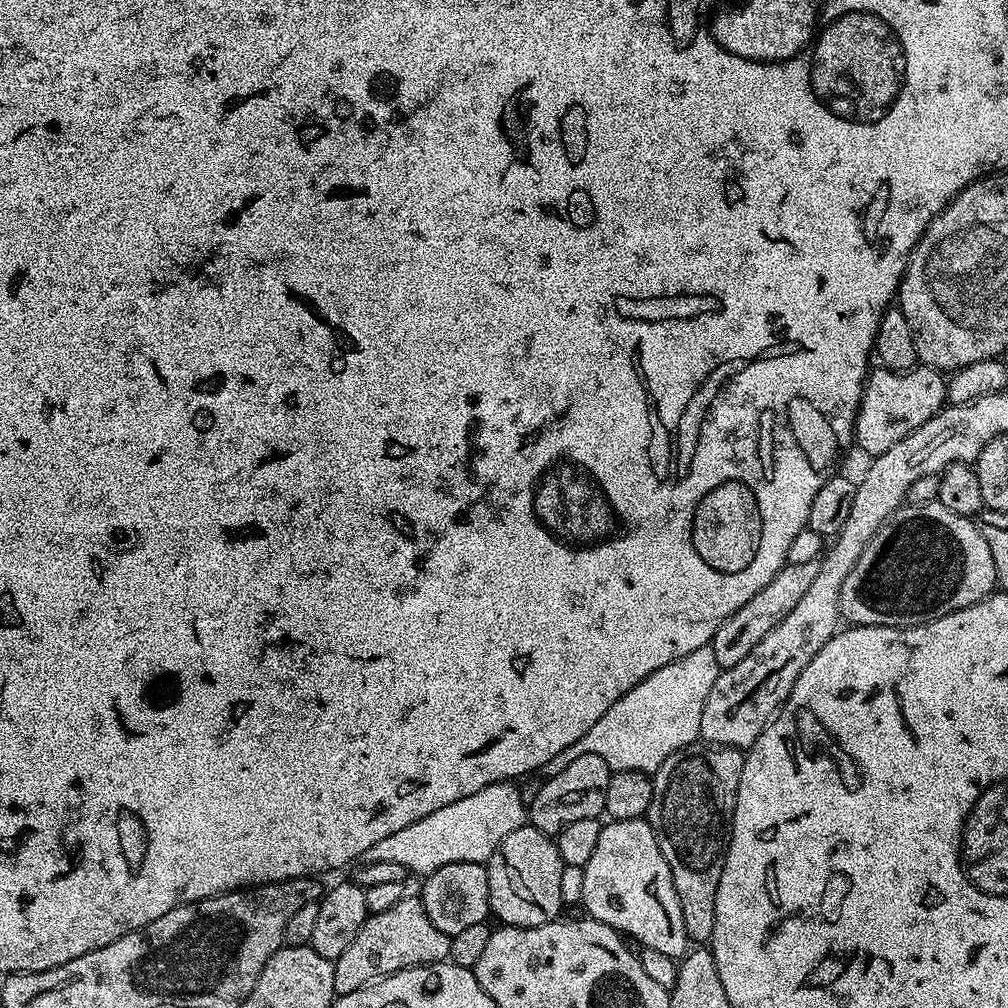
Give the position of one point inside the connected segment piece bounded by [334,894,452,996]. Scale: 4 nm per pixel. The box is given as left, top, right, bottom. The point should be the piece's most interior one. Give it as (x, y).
(403, 937)

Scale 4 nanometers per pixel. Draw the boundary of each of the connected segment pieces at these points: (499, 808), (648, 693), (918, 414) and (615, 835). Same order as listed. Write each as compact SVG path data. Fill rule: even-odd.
M515 783L491 784L478 790L478 794L470 794L458 802L450 802L450 806L442 806L438 814L426 814L426 818L418 818L418 823L426 822L428 832L434 834L434 858L440 860L440 868L450 866L450 862L484 864L498 850L506 834L525 827L526 805L521 789Z
M709 646L699 648L674 662L670 666L662 666L654 670L634 690L622 694L574 746L566 746L562 754L554 754L550 762L546 762L542 772L545 777L562 774L574 758L582 758L582 754L598 754L602 762L613 772L656 773L670 758L670 754L683 752L697 743L702 722L702 706L706 706L706 697L710 695L710 686L721 674L718 658L714 658L714 650Z
M920 364L908 372L891 372L889 368L873 367L868 373L864 392L860 396L860 408L856 412L855 447L869 452L869 457L881 456L894 442L902 442L918 426L930 422L934 414L945 407L948 386L945 373Z
M647 819L612 820L605 823L598 834L598 843L594 845L594 854L583 870L580 904L591 919L615 928L625 937L633 936L644 948L670 954L674 961L679 961L689 951L690 941L686 934L686 922L682 922L682 906L674 890L674 878Z

